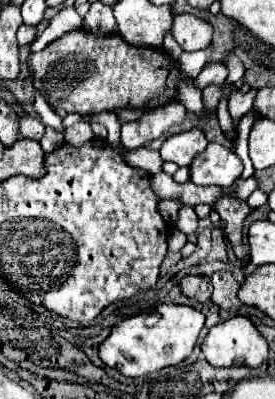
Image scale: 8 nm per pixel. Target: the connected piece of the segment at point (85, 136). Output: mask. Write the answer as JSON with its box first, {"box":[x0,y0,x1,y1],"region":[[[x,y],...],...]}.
{"box":[63,121,93,145],"region":[[[81,121],[81,123],[75,123],[75,125],[67,127],[65,133],[63,133],[63,137],[71,145],[83,145],[83,143],[87,143],[87,141],[93,139],[93,131],[91,131],[91,127],[87,123]]]}

